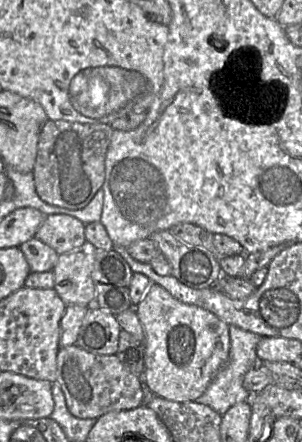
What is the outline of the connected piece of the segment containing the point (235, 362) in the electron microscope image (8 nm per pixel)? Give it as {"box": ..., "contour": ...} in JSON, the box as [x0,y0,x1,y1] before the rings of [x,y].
{"box":[195,325,261,415],"contour":[[[233,325],[229,326],[229,334],[230,351],[227,363],[217,372],[206,391],[195,400],[195,402],[209,406],[220,415],[223,415],[232,406],[248,401],[252,397],[251,393],[244,388],[243,379],[249,370],[260,363],[256,355],[256,347],[261,336]]]}

